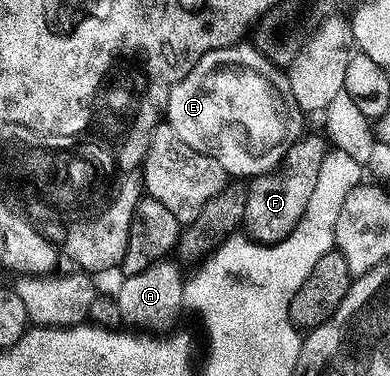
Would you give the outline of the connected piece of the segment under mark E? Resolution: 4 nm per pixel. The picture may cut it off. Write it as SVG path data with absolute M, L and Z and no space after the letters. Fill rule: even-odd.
M242 47L213 50L172 86L165 105L165 123L177 130L177 138L185 146L193 146L201 154L213 158L231 178L254 178L262 172L273 172L285 154L300 139L299 120L292 101L278 100L275 88L255 68L247 68L251 60L243 56Z

